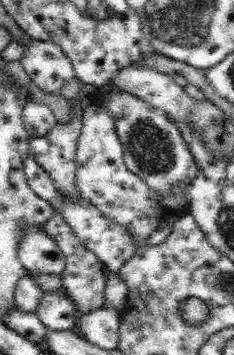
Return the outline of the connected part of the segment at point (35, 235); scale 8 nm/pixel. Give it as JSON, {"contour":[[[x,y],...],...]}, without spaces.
{"contour":[[[27,225],[22,229],[18,256],[31,276],[63,275],[66,259],[53,238],[47,236],[40,225]]]}

